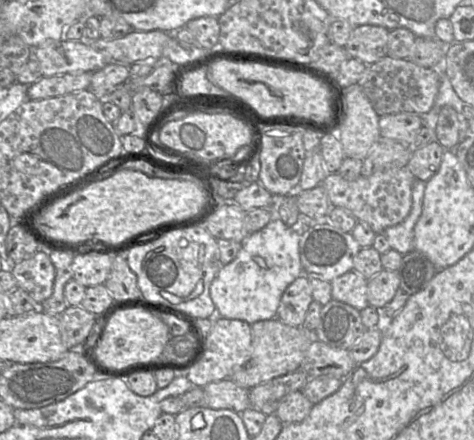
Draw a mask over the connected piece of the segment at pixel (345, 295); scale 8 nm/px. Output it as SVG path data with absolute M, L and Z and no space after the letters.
M354 270L349 271L331 281L332 298L362 311L369 306L367 285L365 277Z

